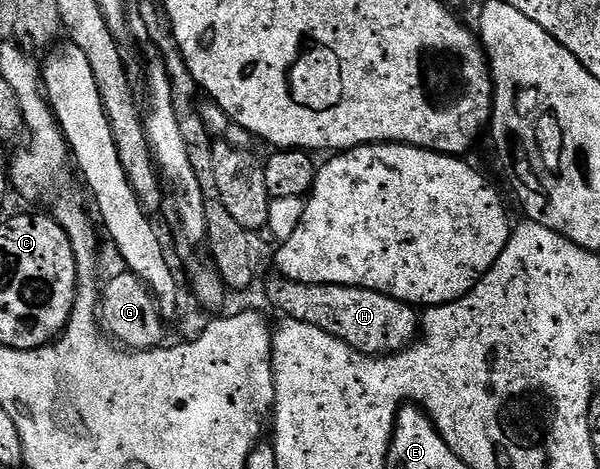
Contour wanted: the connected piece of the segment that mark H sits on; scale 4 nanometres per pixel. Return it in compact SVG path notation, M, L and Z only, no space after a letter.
M275 276L275 279L267 286L267 298L271 301L273 309L283 313L284 319L292 318L301 320L305 324L313 324L313 328L321 328L329 332L329 336L349 344L349 348L362 354L372 356L395 354L399 350L406 350L421 334L420 315L410 302L402 302L396 298L390 298L387 294L376 290L366 290L360 286L318 286L291 282L288 278Z

